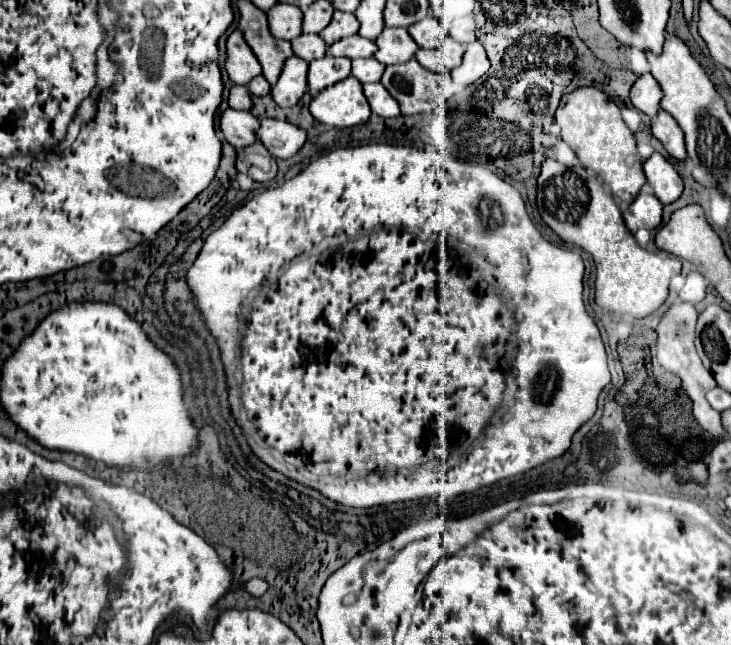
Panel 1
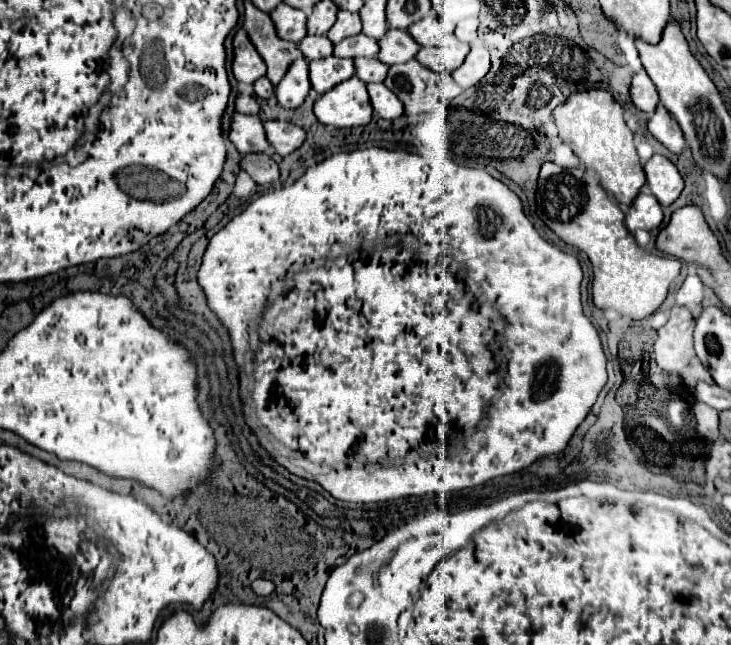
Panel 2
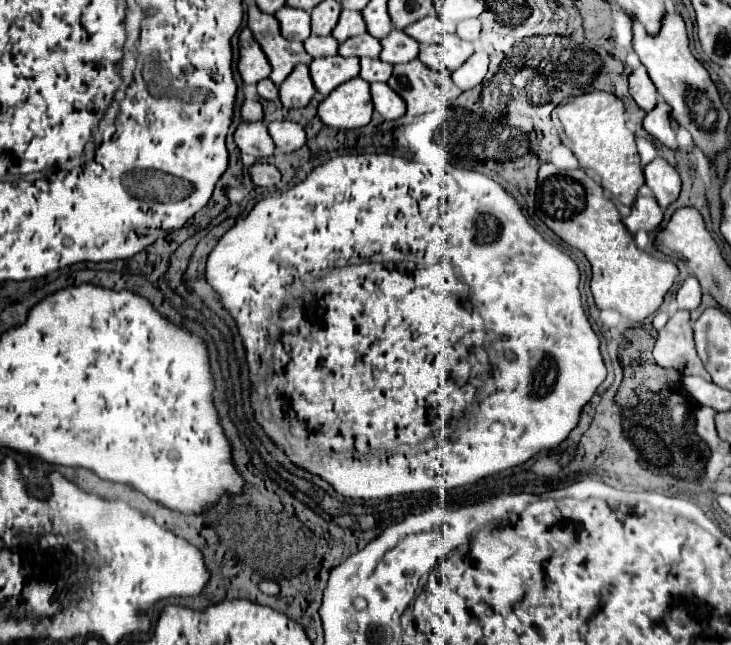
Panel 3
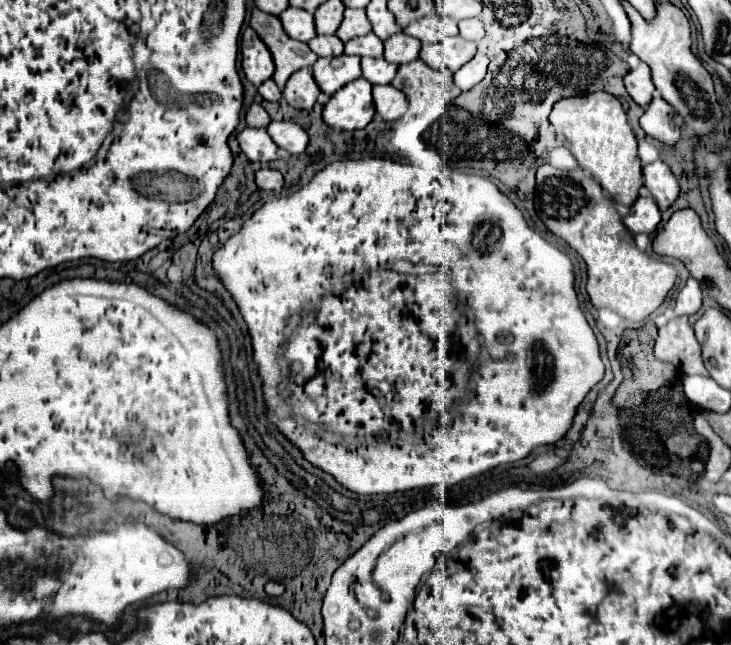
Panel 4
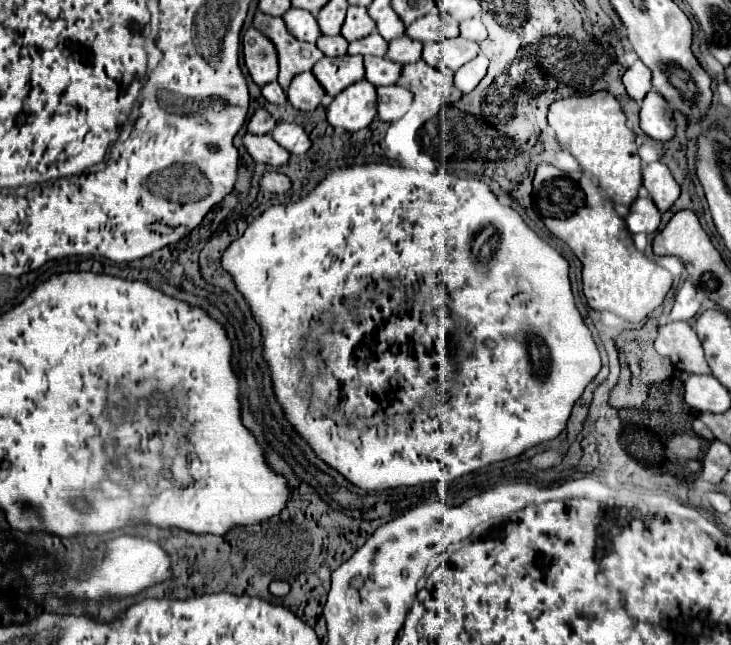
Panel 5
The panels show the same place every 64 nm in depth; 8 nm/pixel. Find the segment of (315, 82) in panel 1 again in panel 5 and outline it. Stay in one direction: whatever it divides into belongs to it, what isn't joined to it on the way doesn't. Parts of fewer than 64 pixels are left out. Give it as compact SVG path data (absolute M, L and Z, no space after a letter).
M338 56L338 58L322 58L314 64L312 74L324 88L328 96L340 94L344 88L350 84L358 82L364 78L364 68L362 68L362 56Z

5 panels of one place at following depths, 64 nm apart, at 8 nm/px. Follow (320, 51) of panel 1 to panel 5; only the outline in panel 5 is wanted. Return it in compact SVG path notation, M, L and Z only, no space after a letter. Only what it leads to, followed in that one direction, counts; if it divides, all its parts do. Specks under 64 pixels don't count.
M320 36L316 46L324 52L324 56L344 56L348 42L342 36Z

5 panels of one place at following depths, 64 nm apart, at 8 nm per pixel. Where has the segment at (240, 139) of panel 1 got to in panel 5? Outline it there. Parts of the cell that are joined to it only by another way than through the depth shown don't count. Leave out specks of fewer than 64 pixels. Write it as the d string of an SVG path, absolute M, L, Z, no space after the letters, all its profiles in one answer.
M244 134L242 138L246 152L254 158L254 162L270 164L270 166L282 166L288 162L288 152L280 148L270 136L256 136L256 134Z

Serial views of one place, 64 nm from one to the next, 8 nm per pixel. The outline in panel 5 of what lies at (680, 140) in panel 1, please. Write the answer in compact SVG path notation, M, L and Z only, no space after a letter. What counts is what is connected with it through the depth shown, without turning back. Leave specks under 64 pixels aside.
M648 92L642 100L640 110L640 128L654 140L668 142L676 134L676 122L672 116L672 108L658 92Z

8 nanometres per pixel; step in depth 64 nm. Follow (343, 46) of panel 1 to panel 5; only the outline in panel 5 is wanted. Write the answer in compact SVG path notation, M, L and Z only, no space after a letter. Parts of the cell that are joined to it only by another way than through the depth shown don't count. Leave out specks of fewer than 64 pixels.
M372 32L370 36L348 44L348 54L360 54L360 56L366 56L366 54L386 56L386 50L388 50L388 42L378 32Z

